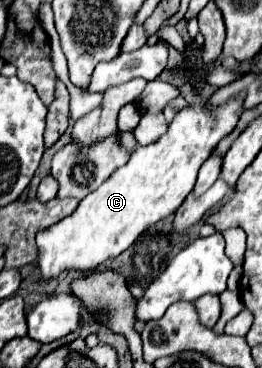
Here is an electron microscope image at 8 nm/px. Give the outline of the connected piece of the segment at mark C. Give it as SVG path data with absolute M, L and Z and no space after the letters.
M236 97L230 103L222 107L210 107L210 105L190 105L188 109L182 109L174 121L168 125L168 131L156 141L146 147L138 147L128 163L124 167L118 167L96 191L86 195L74 213L58 221L56 225L50 225L48 229L38 231L36 245L38 245L38 273L40 281L56 279L64 271L94 271L98 265L102 265L108 259L118 257L122 251L126 251L140 233L144 233L154 223L162 221L164 217L172 215L182 203L184 197L192 191L196 183L196 175L200 165L210 157L210 151L218 145L222 137L226 137L238 123L242 113L242 99Z

